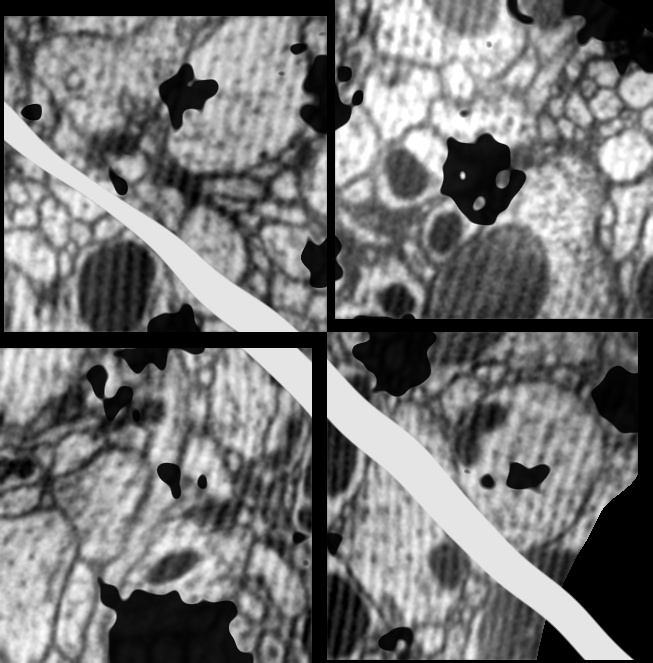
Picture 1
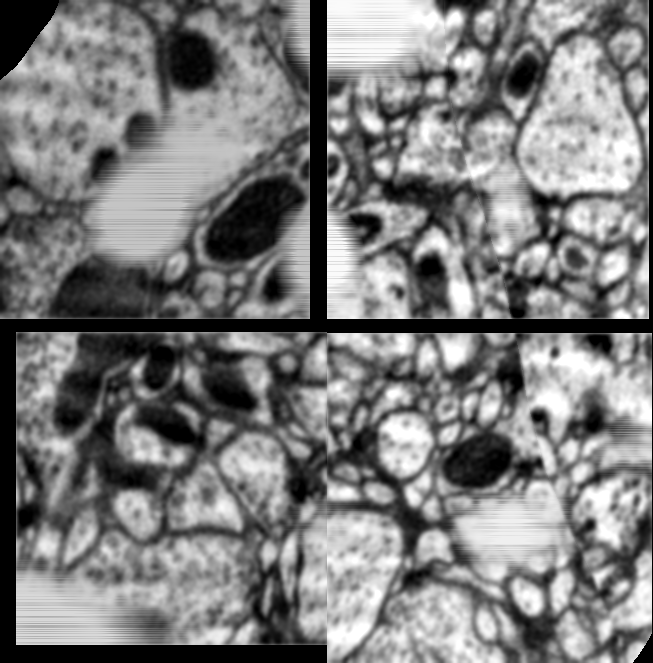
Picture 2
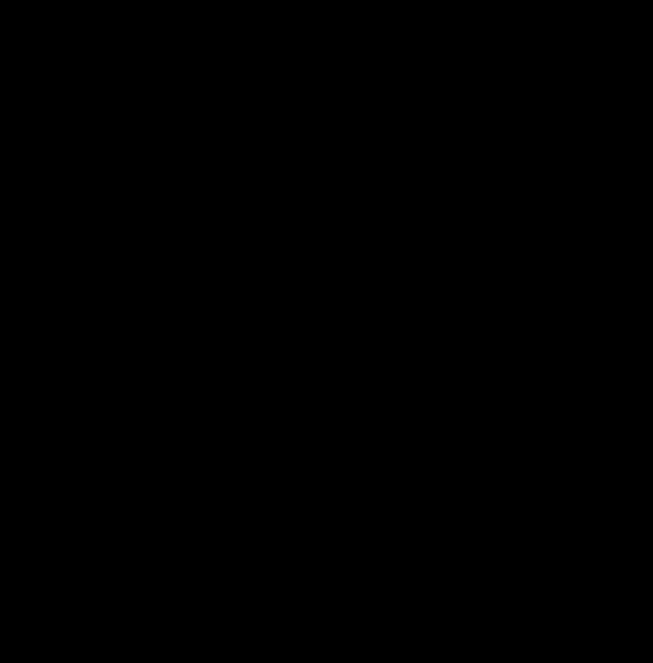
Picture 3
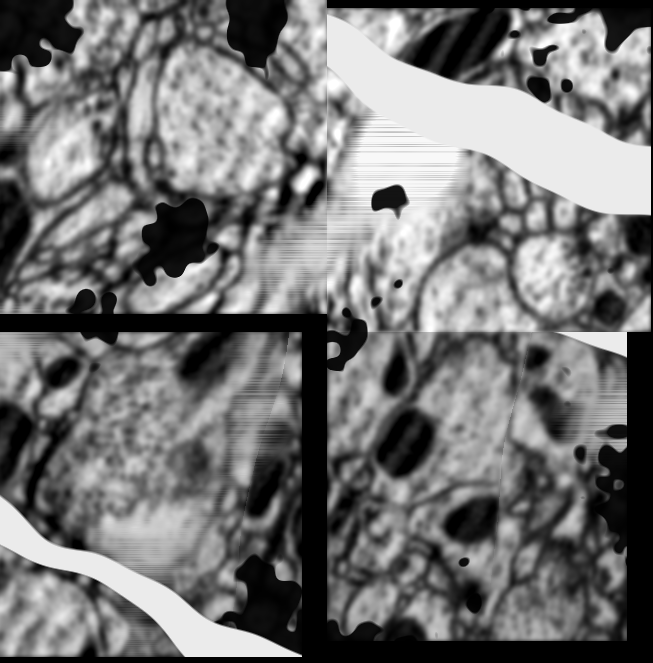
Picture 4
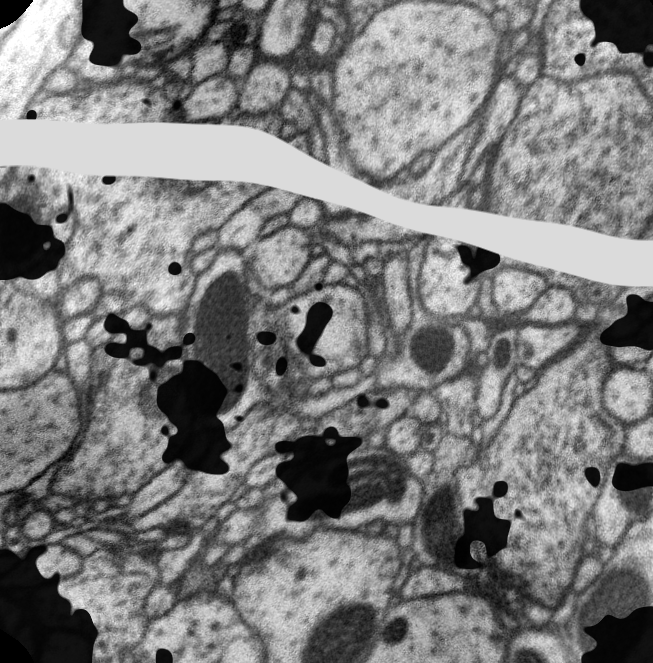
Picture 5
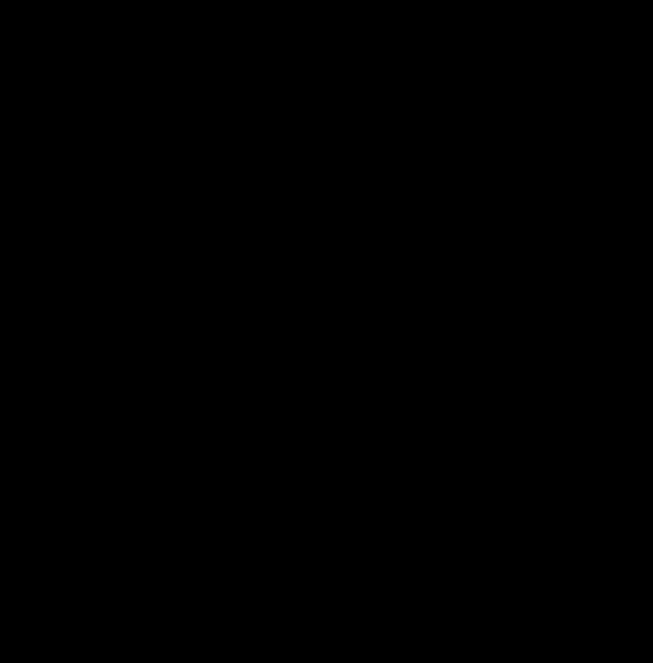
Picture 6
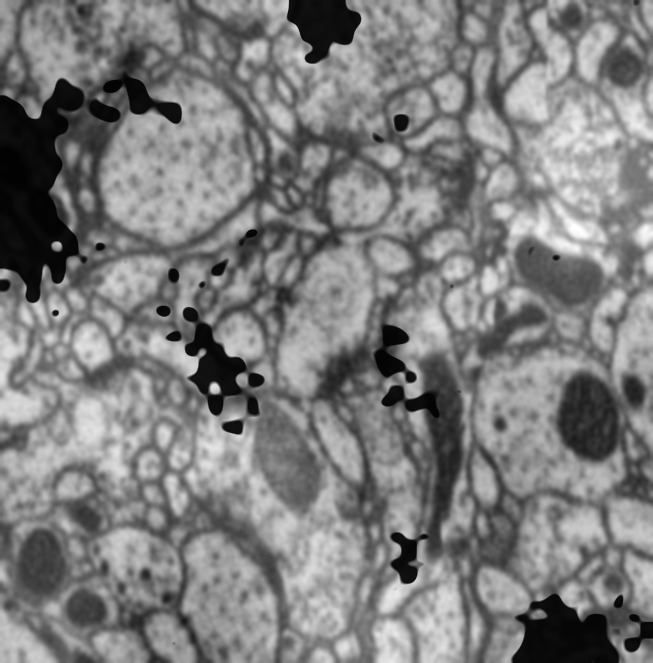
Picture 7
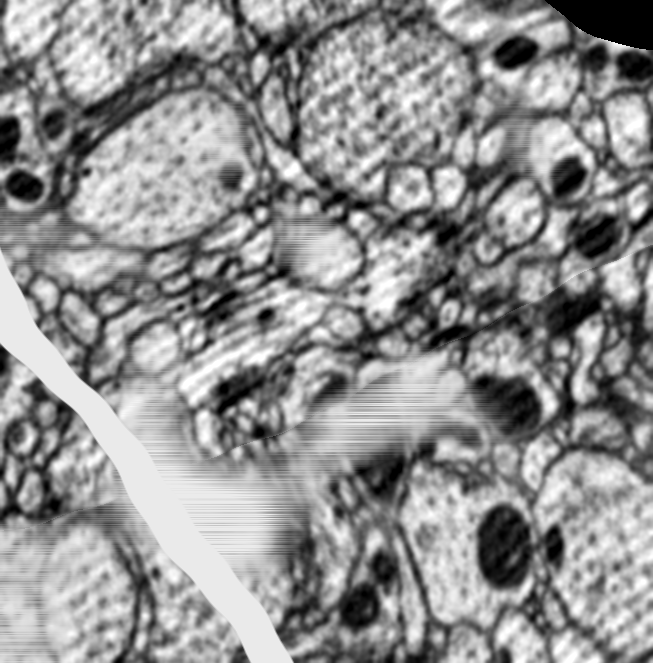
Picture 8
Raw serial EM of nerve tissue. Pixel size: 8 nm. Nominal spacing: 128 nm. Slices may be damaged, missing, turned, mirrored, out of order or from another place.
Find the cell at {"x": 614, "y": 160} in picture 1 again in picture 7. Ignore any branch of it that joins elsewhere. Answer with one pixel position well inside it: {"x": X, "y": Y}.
{"x": 539, "y": 94}

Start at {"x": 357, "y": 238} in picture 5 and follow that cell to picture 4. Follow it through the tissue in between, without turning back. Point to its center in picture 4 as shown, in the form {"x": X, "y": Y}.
{"x": 138, "y": 120}

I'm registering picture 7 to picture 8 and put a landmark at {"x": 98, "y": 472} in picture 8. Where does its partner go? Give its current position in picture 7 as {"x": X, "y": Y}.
{"x": 238, "y": 464}

